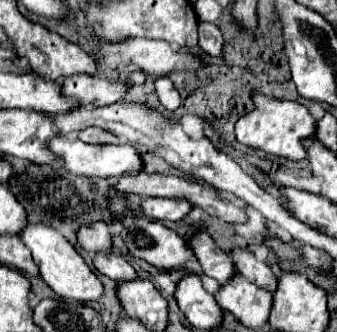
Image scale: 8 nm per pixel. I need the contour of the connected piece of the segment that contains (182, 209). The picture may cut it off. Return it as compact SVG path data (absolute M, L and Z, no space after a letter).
M148 197L144 201L144 215L150 217L150 219L156 219L156 221L180 221L192 209L194 209L194 205L190 201L184 201L184 199L172 199L172 197L154 199L154 197Z

